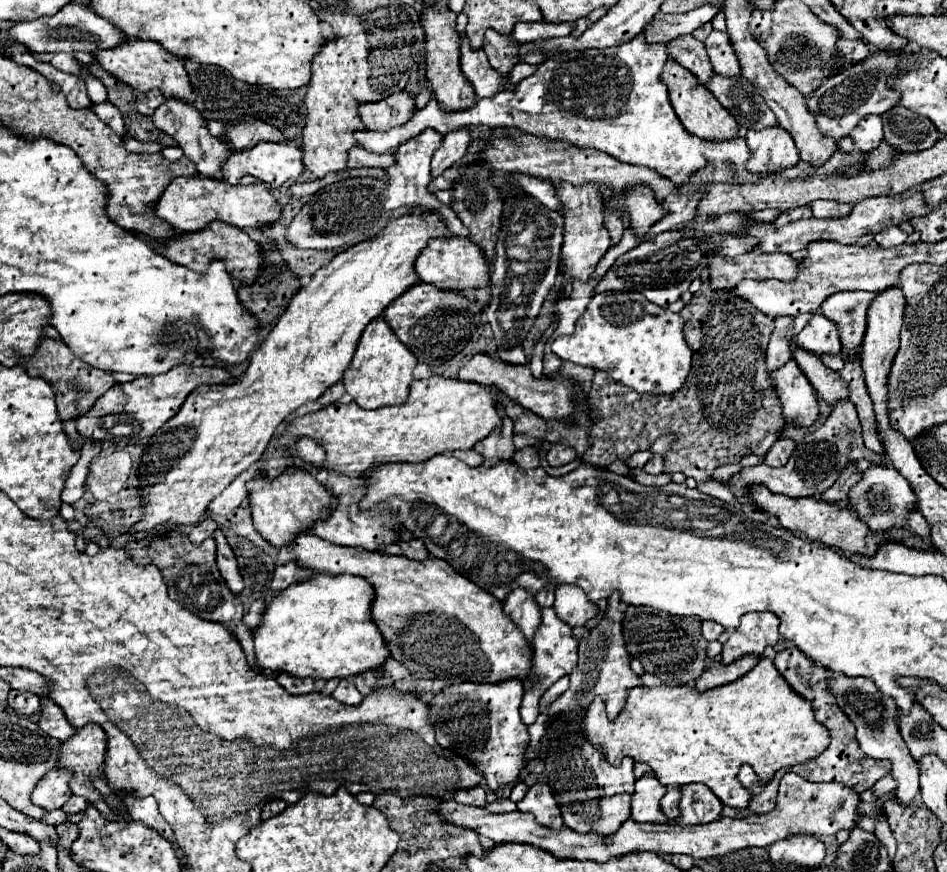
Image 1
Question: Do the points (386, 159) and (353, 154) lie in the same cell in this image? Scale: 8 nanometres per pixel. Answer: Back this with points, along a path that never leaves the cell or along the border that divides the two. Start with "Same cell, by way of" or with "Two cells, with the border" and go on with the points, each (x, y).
Same cell, by way of (370, 160)

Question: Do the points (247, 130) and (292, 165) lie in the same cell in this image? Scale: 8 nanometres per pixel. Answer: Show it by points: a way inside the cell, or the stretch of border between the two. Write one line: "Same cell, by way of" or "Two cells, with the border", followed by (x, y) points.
Two cells, with the border (226, 148), (244, 150), (247, 149), (249, 146), (257, 145), (257, 142), (260, 141), (281, 143), (282, 145), (287, 144), (288, 141)

